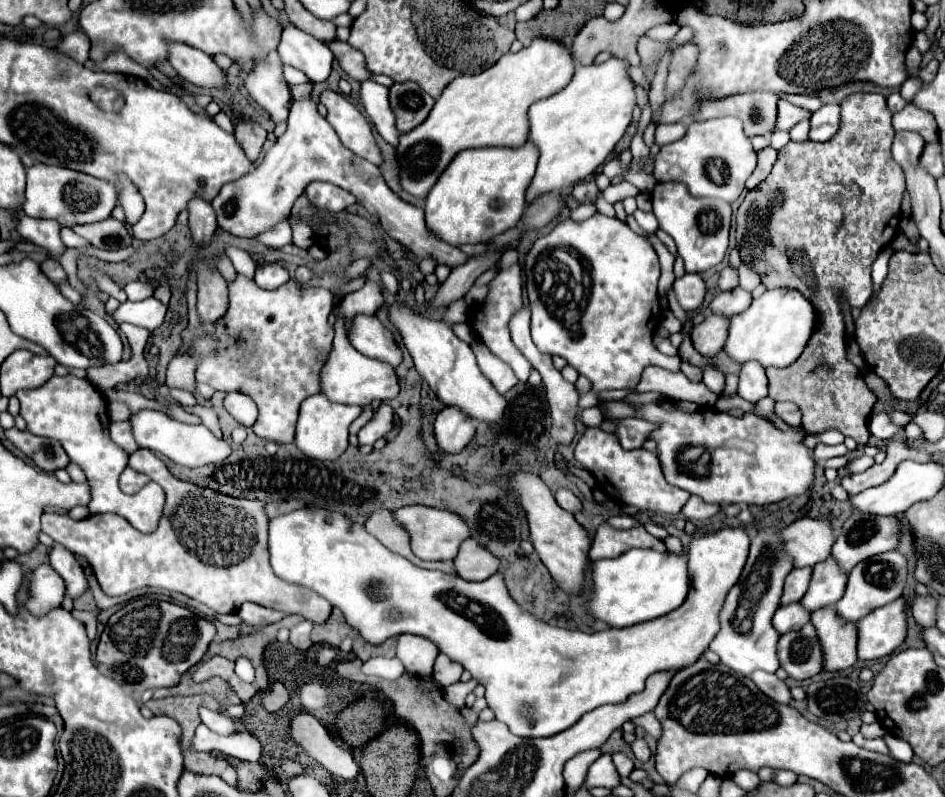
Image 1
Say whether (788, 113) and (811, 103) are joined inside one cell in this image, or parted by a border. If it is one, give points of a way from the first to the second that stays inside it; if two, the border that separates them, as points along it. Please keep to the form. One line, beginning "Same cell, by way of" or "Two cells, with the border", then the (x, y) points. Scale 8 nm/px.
Two cells, with the border (780, 99), (791, 101), (791, 104), (801, 106), (801, 108), (805, 108), (805, 110), (808, 110), (812, 113)

